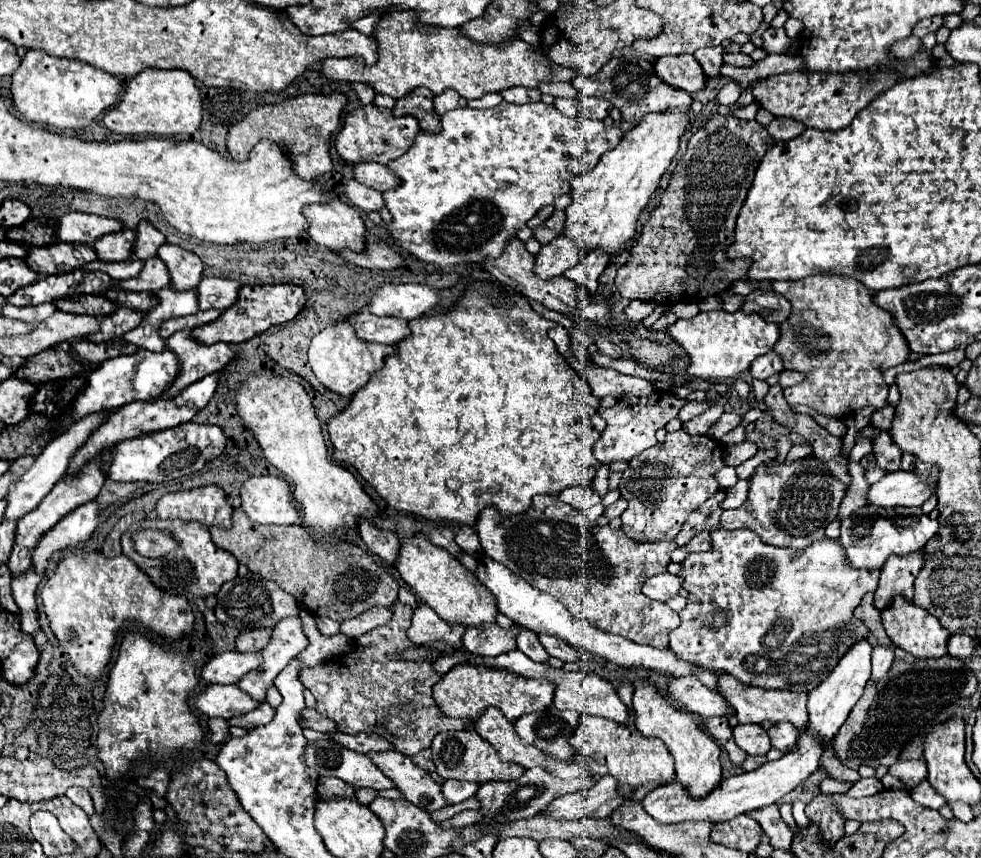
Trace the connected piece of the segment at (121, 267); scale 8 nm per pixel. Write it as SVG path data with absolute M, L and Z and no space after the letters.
M126 259L126 261L120 261L120 263L106 263L106 261L92 261L90 265L84 265L82 269L86 271L102 271L102 273L108 273L112 279L116 281L122 281L122 279L130 279L130 277L136 277L142 269L142 261L138 259Z

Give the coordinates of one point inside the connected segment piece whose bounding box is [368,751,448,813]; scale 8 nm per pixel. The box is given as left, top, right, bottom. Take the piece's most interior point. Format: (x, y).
(415, 784)

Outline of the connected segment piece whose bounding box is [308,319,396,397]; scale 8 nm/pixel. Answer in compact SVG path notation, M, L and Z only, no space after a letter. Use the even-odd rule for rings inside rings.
M342 319L326 327L312 339L310 349L308 349L308 361L314 375L326 389L344 397L352 397L360 387L364 387L370 381L374 371L382 369L384 357L394 355L394 353L396 353L396 347L392 345L360 341L354 333L354 327L348 323L348 319Z

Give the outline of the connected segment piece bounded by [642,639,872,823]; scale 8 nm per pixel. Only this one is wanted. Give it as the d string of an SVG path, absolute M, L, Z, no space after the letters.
M858 641L844 657L842 661L834 667L830 677L812 689L808 693L808 723L804 731L798 735L798 745L792 753L784 753L778 761L768 761L756 771L726 777L718 783L718 789L710 791L702 799L694 799L678 785L676 779L668 781L662 787L656 787L656 791L650 791L642 805L650 817L654 817L660 823L684 823L684 821L710 821L710 823L720 823L734 819L736 815L748 813L752 809L762 809L766 805L778 803L786 793L790 793L794 787L798 787L802 781L806 781L818 767L820 767L820 757L824 751L824 745L834 739L838 729L844 725L846 717L850 715L850 709L856 705L860 699L868 679L870 679L870 653L872 647L870 643Z

